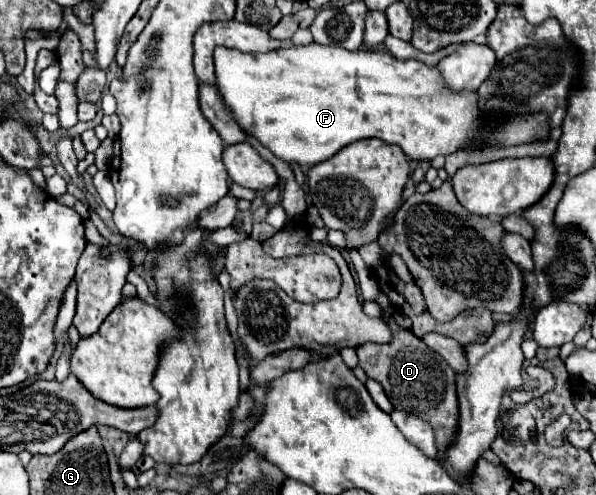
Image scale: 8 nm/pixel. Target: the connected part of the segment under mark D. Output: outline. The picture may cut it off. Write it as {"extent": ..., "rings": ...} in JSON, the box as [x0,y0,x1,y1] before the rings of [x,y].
{"extent":[357,319,459,449],"rings":[[[393,319],[389,321],[393,331],[393,341],[387,345],[367,343],[357,347],[359,367],[367,373],[367,377],[379,381],[393,403],[395,409],[407,411],[431,423],[439,449],[447,449],[453,443],[459,425],[459,401],[455,391],[455,371],[443,361],[443,357],[431,351],[419,337],[415,337],[409,329],[399,327]]]}

